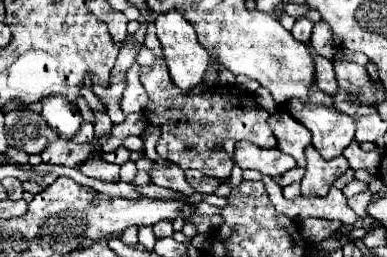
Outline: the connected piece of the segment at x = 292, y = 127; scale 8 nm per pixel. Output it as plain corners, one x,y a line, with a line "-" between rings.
286,108
276,110
274,114
268,116
268,126
276,134
276,140
280,144
280,150
296,158
298,166
306,166
304,158
304,148
310,144
312,134
308,134
308,128
296,122
296,118
288,116

